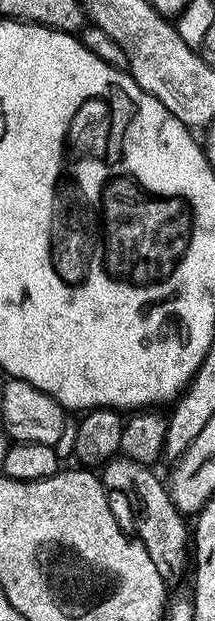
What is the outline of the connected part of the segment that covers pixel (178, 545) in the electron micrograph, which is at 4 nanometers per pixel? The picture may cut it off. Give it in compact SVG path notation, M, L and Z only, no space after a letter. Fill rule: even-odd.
M115 456L108 460L100 472L100 479L105 487L113 493L120 493L132 502L137 509L136 520L133 531L148 554L151 555L152 562L157 570L169 577L178 575L188 562L188 547L190 544L190 530L183 513L171 502L170 493L158 480L157 476L149 465L144 465L138 461L123 456Z

